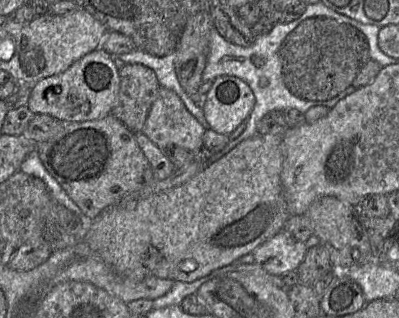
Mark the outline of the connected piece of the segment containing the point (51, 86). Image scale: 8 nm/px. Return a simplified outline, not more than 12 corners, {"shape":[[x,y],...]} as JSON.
{"shape":[[98,48],[36,82],[26,106],[65,123],[118,101],[119,69]]}

